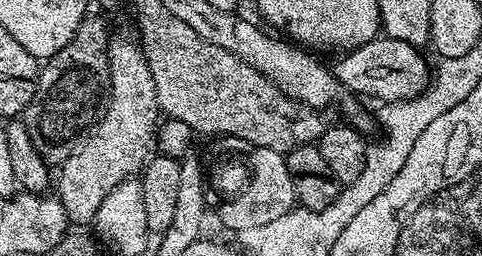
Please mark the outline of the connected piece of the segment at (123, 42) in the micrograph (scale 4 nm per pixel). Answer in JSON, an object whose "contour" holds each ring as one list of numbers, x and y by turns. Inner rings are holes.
{"contour":[[114,33,110,37,109,100,105,113,85,135,77,151,61,163,61,175,55,178,56,197,63,204,70,223,77,228,92,223,99,212,99,204,103,204,119,184,140,175,155,142,159,125,155,80,151,80,151,68,147,68,138,39,129,34]]}

